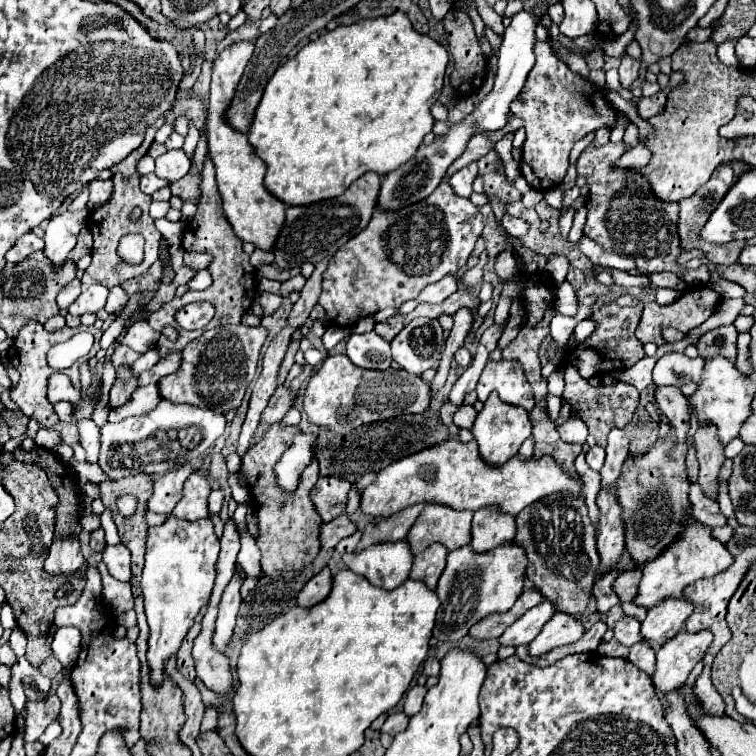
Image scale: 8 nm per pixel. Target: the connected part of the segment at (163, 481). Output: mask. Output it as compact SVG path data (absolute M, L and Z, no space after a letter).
M184 463L182 467L168 471L166 475L158 477L154 483L154 495L148 501L148 509L154 513L166 513L170 515L176 503L180 501L180 493L184 487L184 481L194 473L190 463Z

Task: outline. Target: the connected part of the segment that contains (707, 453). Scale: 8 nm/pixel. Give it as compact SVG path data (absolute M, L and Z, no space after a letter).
M700 427L696 431L696 459L700 463L700 477L698 485L702 487L704 495L708 499L716 499L716 483L714 475L720 471L720 465L724 463L724 451L718 445L718 435L712 427Z

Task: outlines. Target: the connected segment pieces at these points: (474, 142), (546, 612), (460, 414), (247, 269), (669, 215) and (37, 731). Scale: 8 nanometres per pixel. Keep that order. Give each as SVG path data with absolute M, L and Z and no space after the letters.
M478 133L478 135L474 135L472 139L470 139L470 143L468 143L468 147L466 147L466 151L464 151L464 155L460 155L450 167L448 167L448 175L446 177L450 177L450 175L454 175L456 171L460 171L462 167L466 167L468 163L472 163L472 161L478 161L480 157L484 157L488 151L492 151L494 149L494 145L488 141L488 137L484 135L484 133Z
M544 601L532 609L528 609L516 623L512 623L504 635L498 639L500 645L528 645L542 629L542 625L554 615L554 607L550 601Z
M460 405L454 413L454 425L460 429L472 429L476 419L476 409L472 405Z
M206 157L204 161L204 167L202 167L202 173L200 173L200 199L198 199L198 209L196 209L196 215L186 223L186 233L188 233L188 239L192 241L188 245L188 251L206 251L210 255L214 255L208 271L212 273L212 279L214 279L214 285L210 285L206 291L187 291L184 295L178 297L175 296L170 303L164 303L158 311L154 311L150 317L148 317L148 325L160 333L160 339L156 343L158 351L162 353L162 357L166 357L168 353L172 351L180 351L184 349L186 343L190 343L192 339L196 339L198 335L202 335L204 331L184 331L178 327L178 339L172 343L168 341L168 337L162 335L162 329L164 327L174 327L176 329L176 321L174 321L174 313L176 309L180 309L182 305L187 305L196 301L210 301L216 309L216 315L214 319L208 323L208 329L212 327L218 327L218 325L226 325L226 323L240 323L240 317L244 311L250 309L250 305L254 303L254 295L256 295L256 287L254 287L254 277L256 277L256 271L254 267L250 265L250 257L242 251L242 243L240 239L232 233L230 235L230 225L228 225L228 219L224 217L224 211L222 211L222 199L220 199L220 193L218 193L218 187L216 187L216 171L214 171L214 165L212 165L212 159Z
M622 141L608 143L604 147L586 147L576 163L578 175L586 177L590 187L590 195L586 201L588 221L584 227L584 235L606 249L632 257L640 271L662 273L662 271L678 271L682 267L698 269L705 266L710 273L713 263L708 259L690 260L686 265L676 265L676 257L682 253L676 233L678 203L664 203L656 199L650 193L646 177L632 173L630 169L612 169L610 165L618 161L622 153L624 153Z
M54 695L54 697L48 697L46 701L42 699L26 699L26 715L24 715L24 741L28 743L34 743L38 741L38 737L44 733L44 729L54 721L58 719L58 713L60 713L60 699Z

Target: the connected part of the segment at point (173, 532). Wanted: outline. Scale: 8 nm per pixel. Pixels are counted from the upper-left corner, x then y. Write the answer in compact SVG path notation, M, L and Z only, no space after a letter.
M168 517L160 527L148 529L146 545L146 563L142 569L142 593L150 625L148 639L148 663L152 669L152 681L160 683L164 673L164 663L178 649L188 629L194 623L194 617L202 607L208 605L212 585L214 585L214 565L218 559L220 543L214 535L214 525L210 519L200 521L182 521Z

